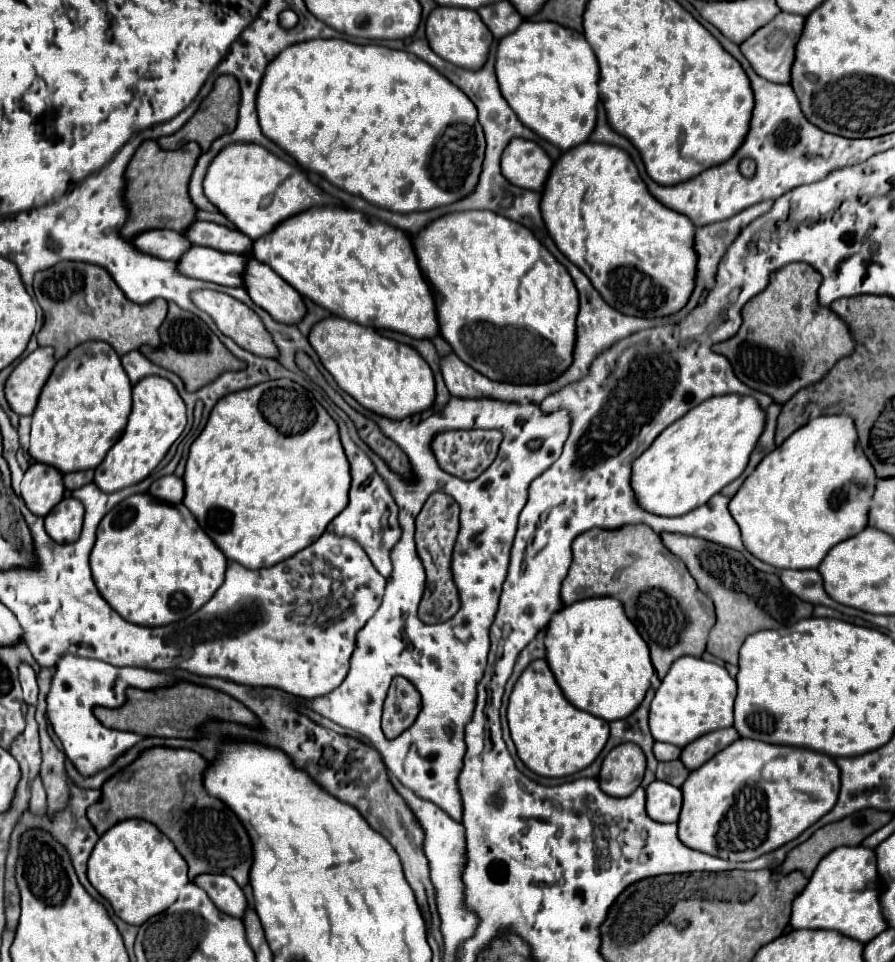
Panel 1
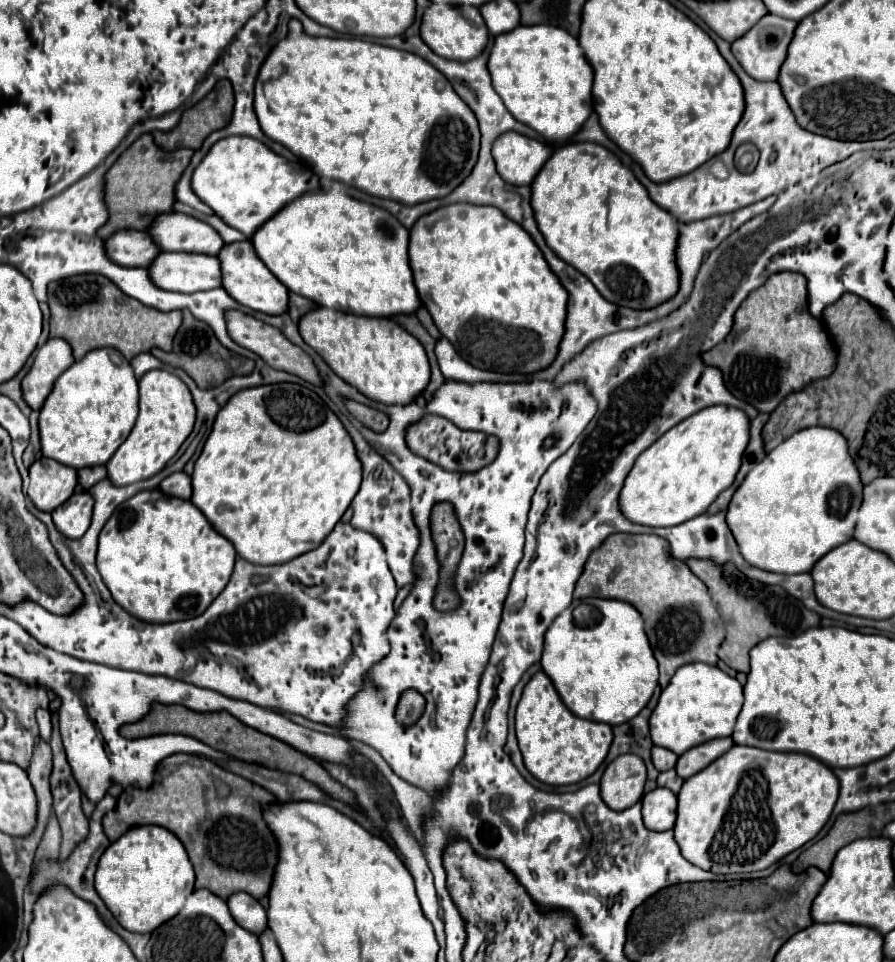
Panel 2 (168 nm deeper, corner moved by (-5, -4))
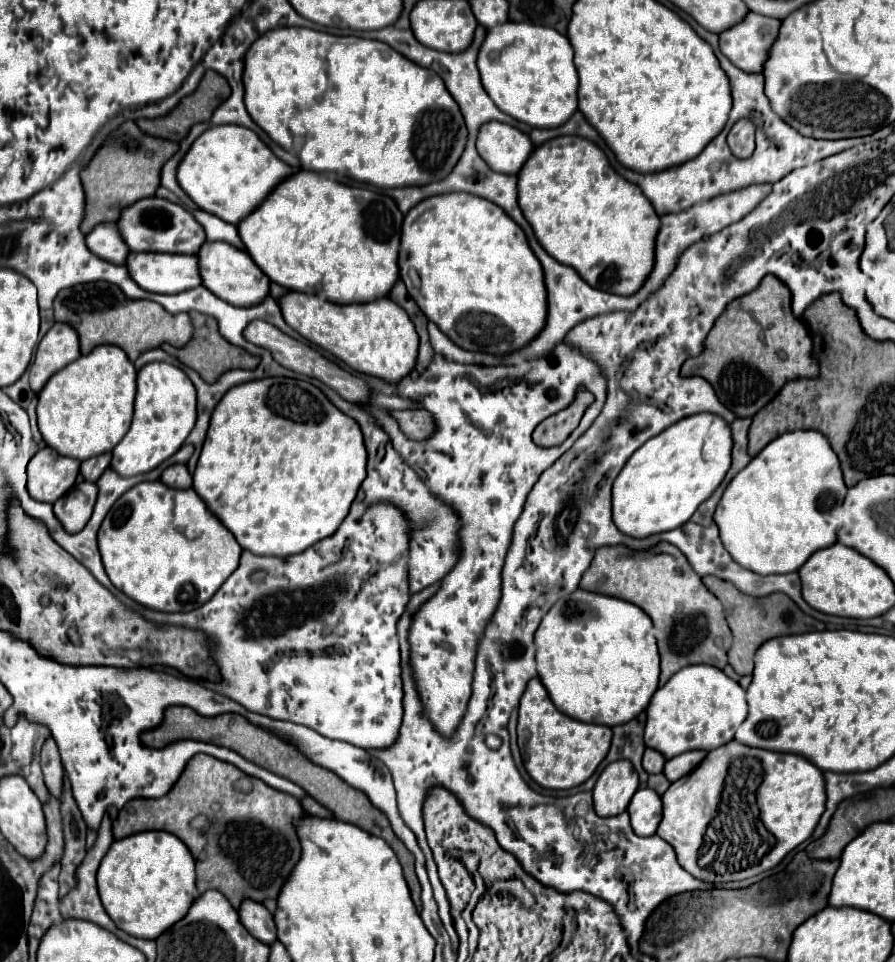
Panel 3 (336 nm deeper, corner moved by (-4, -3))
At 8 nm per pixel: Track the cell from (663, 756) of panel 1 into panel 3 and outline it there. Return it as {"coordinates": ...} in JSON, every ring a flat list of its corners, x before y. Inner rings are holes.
{"coordinates":[[645,749,645,755,643,755,643,769,653,775,653,773,661,773,663,771,663,765,665,765,665,757,655,751,655,749]]}

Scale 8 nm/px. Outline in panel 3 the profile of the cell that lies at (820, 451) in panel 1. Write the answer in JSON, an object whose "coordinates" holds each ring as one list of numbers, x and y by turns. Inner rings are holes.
{"coordinates":[[789,431,773,439,733,477,713,513,713,521,719,527,719,537,725,549,743,569,759,575,791,573,797,571,815,551,831,547,837,541,837,525,831,519,831,511,841,505,845,493,847,487,841,477,839,459,827,437,819,431]]}

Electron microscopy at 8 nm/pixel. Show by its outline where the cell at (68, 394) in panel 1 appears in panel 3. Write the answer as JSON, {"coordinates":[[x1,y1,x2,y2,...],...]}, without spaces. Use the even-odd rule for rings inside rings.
{"coordinates":[[97,345,91,353,57,371,41,389,37,405,39,431,45,443,79,461,113,451,131,425,135,377,133,363,117,345]]}

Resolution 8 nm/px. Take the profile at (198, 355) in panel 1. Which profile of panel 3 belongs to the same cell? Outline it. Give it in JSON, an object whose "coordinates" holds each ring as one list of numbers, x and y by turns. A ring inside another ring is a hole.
{"coordinates":[[191,311,189,315,191,315,193,327,195,327,193,339,191,339,185,347,181,347,181,349,173,349,171,345,167,345,167,347,163,347,163,349,165,349,167,353,175,355,175,357,177,357,181,363,185,363,187,367,195,369,205,381,213,383,213,381,217,381,217,379,219,379,225,371,229,371,229,369,255,369,255,367,259,365,259,357,247,353,245,349,241,349,241,347,237,347,237,345,231,345,229,341,225,341,225,339,221,337,221,333,219,333,219,329,217,329,215,317,205,315,205,313,199,313,199,311]]}

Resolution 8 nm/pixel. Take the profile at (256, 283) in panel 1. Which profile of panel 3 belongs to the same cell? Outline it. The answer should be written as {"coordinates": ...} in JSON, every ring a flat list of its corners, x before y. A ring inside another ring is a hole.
{"coordinates":[[205,241,205,245,201,245,197,251,197,259,203,287,207,287,213,295,229,301,231,305,255,305,261,301,261,297,265,297,265,293,269,293,269,279,253,263,247,251,239,251,225,241]]}

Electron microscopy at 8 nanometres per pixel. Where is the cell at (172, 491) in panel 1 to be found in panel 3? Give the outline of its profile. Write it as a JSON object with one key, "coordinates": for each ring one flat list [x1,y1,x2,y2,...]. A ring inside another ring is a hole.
{"coordinates":[[169,465,163,475,161,475,161,481,169,487,175,487,175,489,187,489,191,487,191,473,187,471,187,465]]}

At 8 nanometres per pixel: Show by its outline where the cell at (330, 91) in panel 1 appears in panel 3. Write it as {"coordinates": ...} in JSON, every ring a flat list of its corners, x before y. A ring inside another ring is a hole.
{"coordinates":[[279,27,271,29,265,35,261,35,245,53,245,69,243,69,243,85,245,85,245,107,251,115,251,119,283,149,293,153,301,159,303,169,309,171,341,171,347,173,351,179,371,183,375,187,409,187,409,185,427,185,433,181,441,181,449,175,453,165,459,161,465,141,467,141,467,129,461,119,459,107,453,103,453,97,447,93,445,83,437,73,431,69,421,69,419,65,407,61,401,53,391,49,387,43,373,41,373,39,361,39,361,37,337,37,315,29,305,27]]}

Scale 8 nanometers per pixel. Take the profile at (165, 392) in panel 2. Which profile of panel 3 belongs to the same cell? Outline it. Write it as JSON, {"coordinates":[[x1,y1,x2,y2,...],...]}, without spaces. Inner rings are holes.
{"coordinates":[[147,363,137,373,137,397,133,423,121,443,113,449,111,467,123,475,139,475,155,469,159,463,169,459,187,439,195,425,195,403,197,391,191,379,171,363]]}

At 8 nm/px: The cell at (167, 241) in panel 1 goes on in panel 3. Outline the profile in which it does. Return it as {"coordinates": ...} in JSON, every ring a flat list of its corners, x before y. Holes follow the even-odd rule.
{"coordinates":[[115,223,95,225,93,231,85,235,85,245,93,255,101,259,109,259,115,265,123,265,129,253,129,247,125,245,125,241,121,241,121,235]]}

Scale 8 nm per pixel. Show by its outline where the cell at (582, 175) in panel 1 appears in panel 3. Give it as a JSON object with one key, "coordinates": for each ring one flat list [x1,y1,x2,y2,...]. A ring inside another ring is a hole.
{"coordinates":[[563,135,563,137,555,137,555,139,549,139,541,145,537,145,533,149,533,153,529,155,529,159,525,161,525,165,519,169,517,173,517,201,519,201,519,207,525,215,525,219,529,221,529,225,533,227,535,231,535,237,537,241,541,243,541,247,551,255,555,257,557,261,561,261,563,265,569,265,573,267,591,287,595,289,601,289,601,291,609,291,609,293,615,293,615,295,633,295,639,285,645,281,645,277,651,273,651,267,653,267,653,257,655,257,655,233,659,229,659,215,655,213,655,209,649,205,649,201,643,197,641,189,637,189,637,185,625,181,623,177,619,177,611,165,607,163,607,157,605,153,595,145,591,143,589,139,583,139,583,137,577,137,577,135]]}

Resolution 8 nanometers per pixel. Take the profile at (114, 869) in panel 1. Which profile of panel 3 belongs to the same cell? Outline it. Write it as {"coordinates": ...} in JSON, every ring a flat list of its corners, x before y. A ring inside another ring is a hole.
{"coordinates":[[145,831,111,845,97,871,99,897,115,925,141,939,157,939,183,919,195,901,195,859,187,845,165,831]]}

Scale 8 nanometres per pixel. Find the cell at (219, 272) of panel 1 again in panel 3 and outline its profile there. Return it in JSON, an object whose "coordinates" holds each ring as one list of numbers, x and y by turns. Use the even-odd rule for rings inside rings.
{"coordinates":[[129,253,125,267,133,281,151,293,179,293,201,285,195,255]]}

